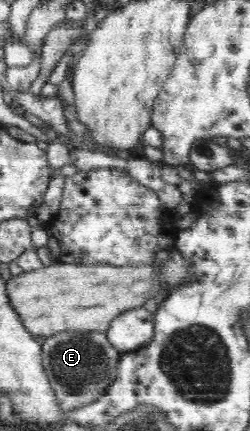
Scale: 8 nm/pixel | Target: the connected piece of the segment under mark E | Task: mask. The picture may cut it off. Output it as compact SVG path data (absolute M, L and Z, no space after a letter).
M58 332L45 338L41 346L42 366L64 415L70 410L87 406L91 401L104 397L106 389L112 385L112 381L116 381L113 375L122 351L111 346L105 332Z

